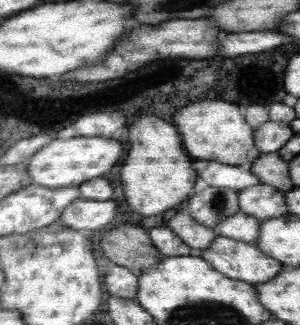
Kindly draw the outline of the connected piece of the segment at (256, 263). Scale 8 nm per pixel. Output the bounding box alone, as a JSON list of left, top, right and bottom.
[196,236,284,285]

